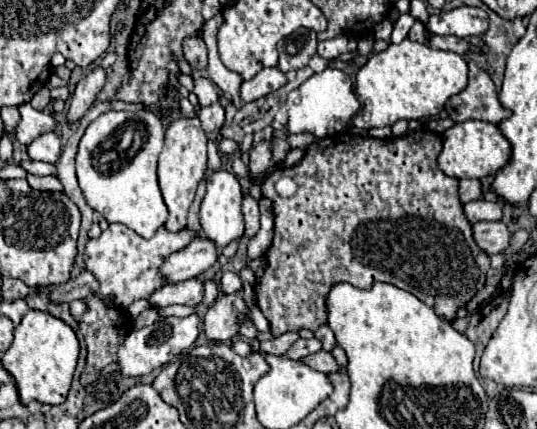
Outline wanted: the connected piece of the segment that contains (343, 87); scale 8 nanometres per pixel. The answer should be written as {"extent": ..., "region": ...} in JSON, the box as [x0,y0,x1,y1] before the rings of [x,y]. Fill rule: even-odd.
{"extent":[287,68,361,138],"region":[[[327,68],[319,74],[313,74],[309,80],[305,80],[297,90],[293,90],[287,96],[287,114],[289,114],[287,130],[289,134],[309,132],[317,138],[335,136],[345,132],[347,124],[351,122],[351,116],[355,116],[359,108],[361,104],[355,98],[351,78],[341,70]]]}

